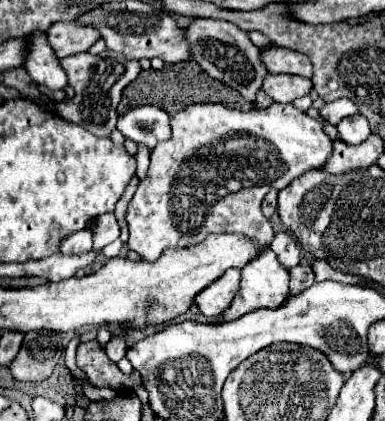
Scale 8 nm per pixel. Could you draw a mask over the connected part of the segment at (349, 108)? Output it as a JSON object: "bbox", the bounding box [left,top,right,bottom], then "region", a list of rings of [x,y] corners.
{"bbox":[321,98,359,124],"region":[[[339,98],[339,100],[329,102],[329,104],[325,104],[325,106],[321,108],[321,116],[323,116],[325,120],[329,120],[331,124],[337,124],[341,118],[355,116],[355,114],[359,114],[359,110],[357,110],[355,102],[349,100],[349,98]]]}

